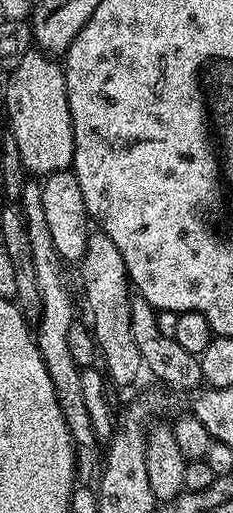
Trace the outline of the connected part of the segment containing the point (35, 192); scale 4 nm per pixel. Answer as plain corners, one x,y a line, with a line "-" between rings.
36,181
25,182
18,204
27,225
32,261
34,261
34,271
36,271
41,295
40,316
35,330
37,347
40,349
41,356
44,357
53,388
56,389
56,399
60,404
61,412
64,413
65,424
68,425
69,432
72,434
74,447
82,447
86,443
90,443
90,447
102,447
92,428
92,421
89,420
88,409
85,408
84,393
81,392
80,384
81,370
72,360
72,353
69,352
68,331
76,321
76,315
74,315
72,299
62,275
64,264
53,244
48,221
45,220
41,184

